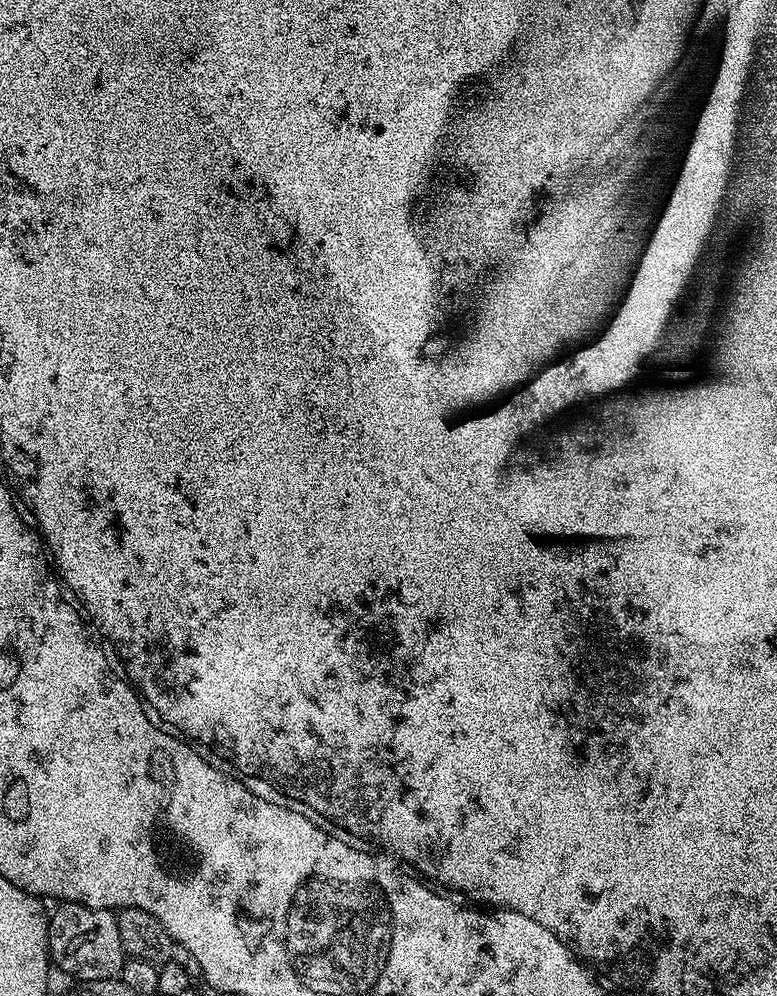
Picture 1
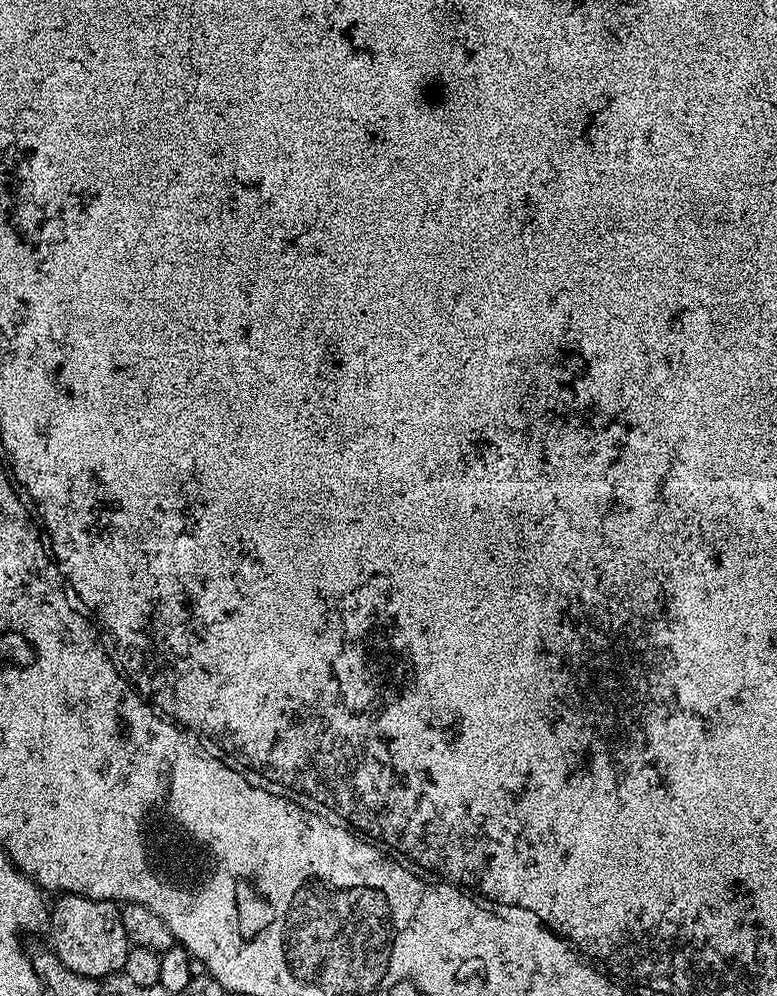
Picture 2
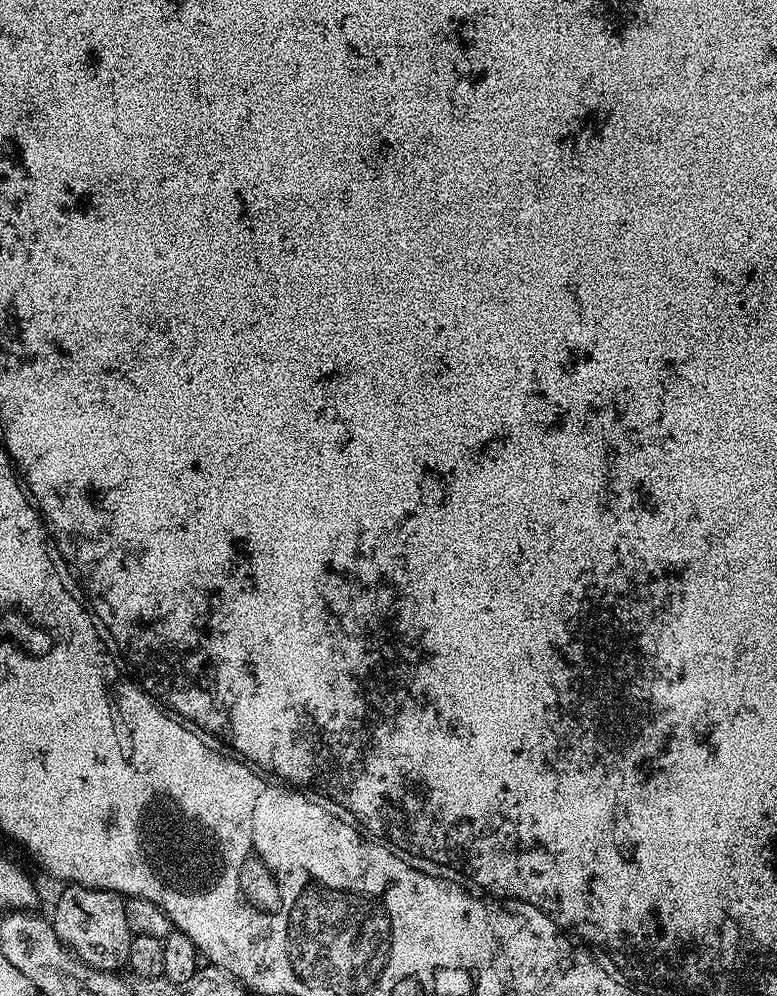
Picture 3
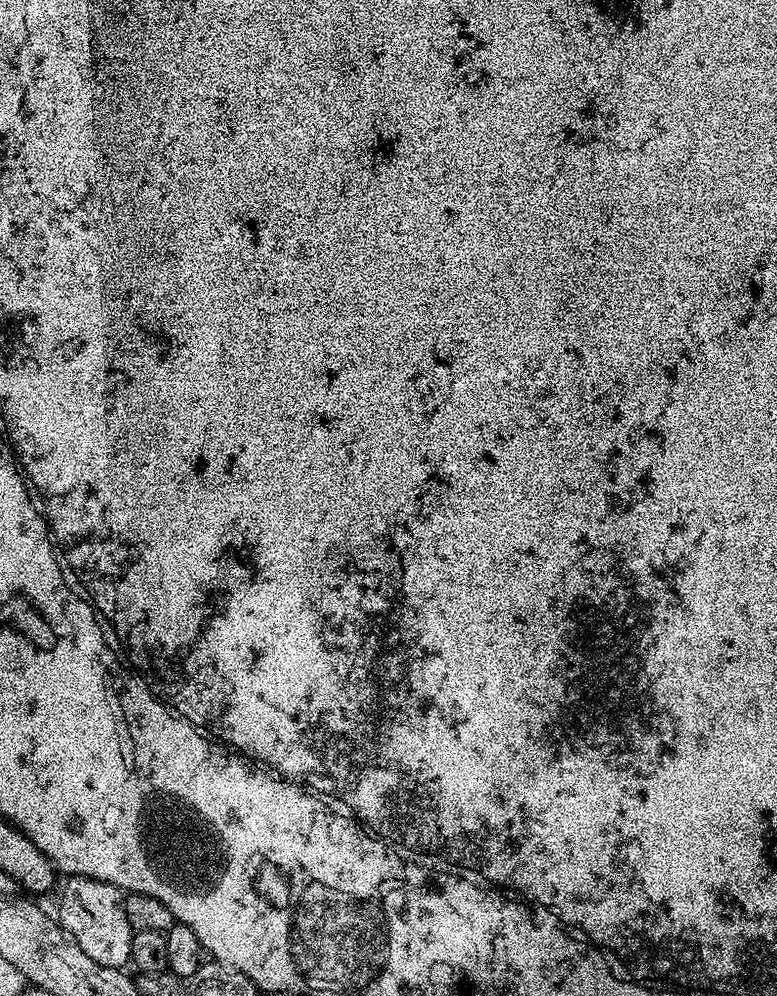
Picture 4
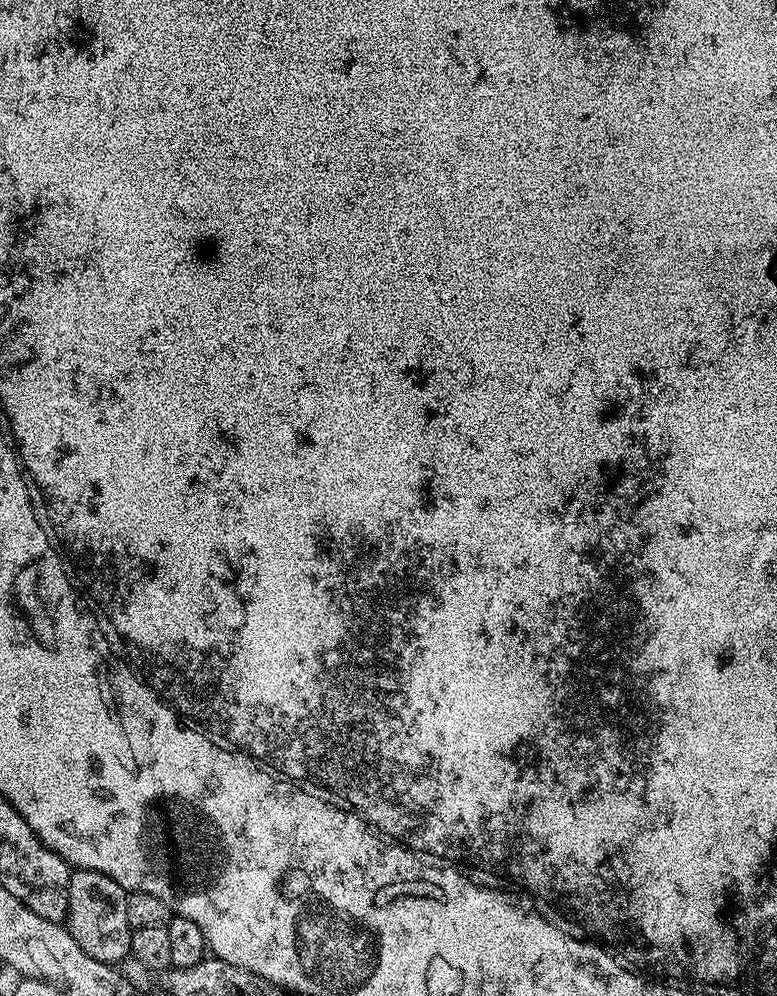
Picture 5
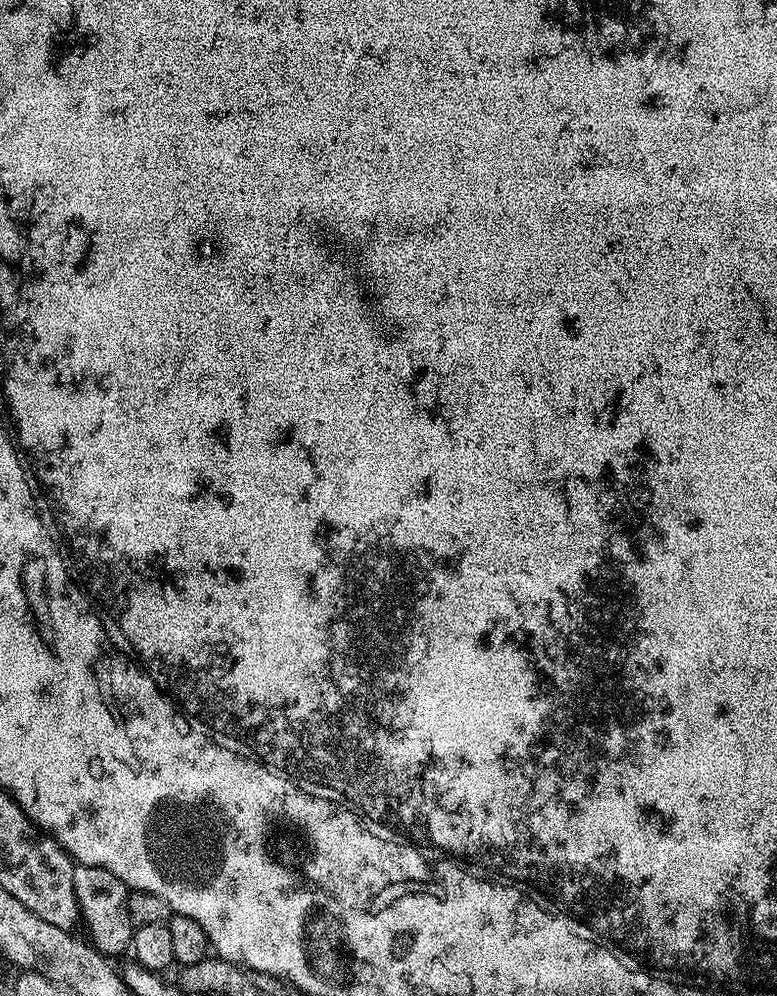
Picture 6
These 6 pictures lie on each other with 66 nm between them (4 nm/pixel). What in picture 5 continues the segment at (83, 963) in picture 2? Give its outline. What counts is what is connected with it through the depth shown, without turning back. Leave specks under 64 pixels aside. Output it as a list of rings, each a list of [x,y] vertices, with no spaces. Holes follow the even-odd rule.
[[[77,868],[72,872],[72,877],[68,883],[68,918],[66,927],[78,942],[78,946],[82,946],[82,950],[86,950],[86,954],[90,954],[90,958],[113,966],[119,965],[119,960],[125,959],[127,961],[129,959],[134,929],[132,929],[130,922],[126,918],[127,897],[128,892],[122,886],[118,886],[118,882],[114,882],[114,878],[110,878],[106,874],[98,874],[98,870]]]

